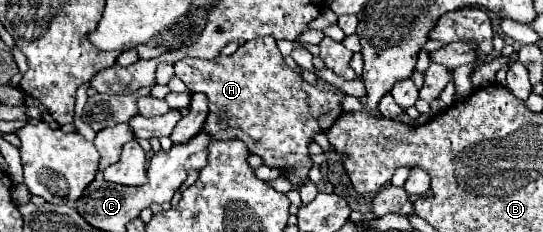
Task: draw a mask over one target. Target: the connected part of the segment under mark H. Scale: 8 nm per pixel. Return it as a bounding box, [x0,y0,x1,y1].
[174,37,342,187]

